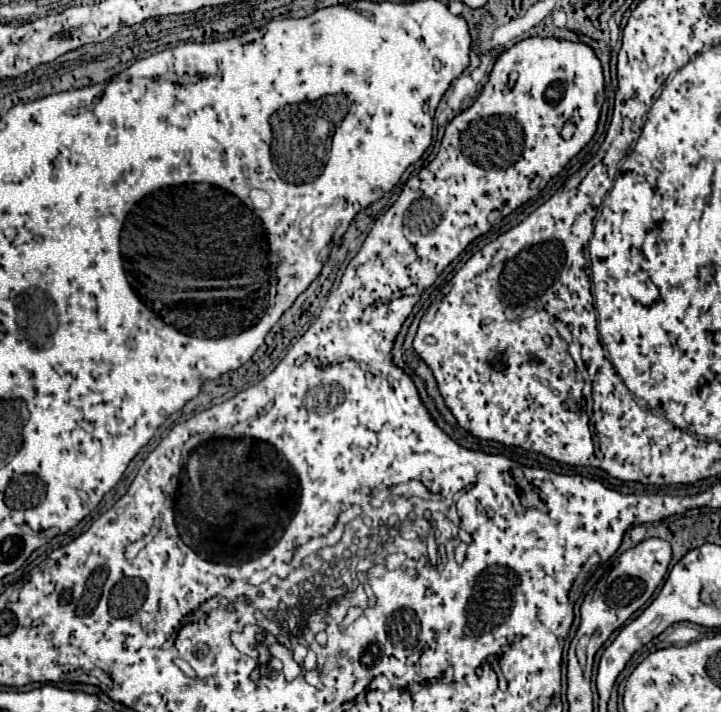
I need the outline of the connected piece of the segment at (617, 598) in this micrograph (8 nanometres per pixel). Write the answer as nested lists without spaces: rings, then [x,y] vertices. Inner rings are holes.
[[[660,538],[642,540],[634,548],[626,550],[624,554],[618,556],[618,564],[610,570],[606,584],[604,584],[604,580],[600,580],[596,586],[596,594],[590,596],[588,600],[584,600],[582,610],[580,610],[582,620],[580,620],[580,628],[576,632],[576,640],[580,636],[590,638],[590,644],[588,644],[590,660],[586,666],[592,666],[594,654],[610,638],[610,634],[614,630],[618,630],[636,610],[640,610],[650,600],[654,590],[660,586],[670,560],[672,560],[672,548],[666,540],[660,540]]]

